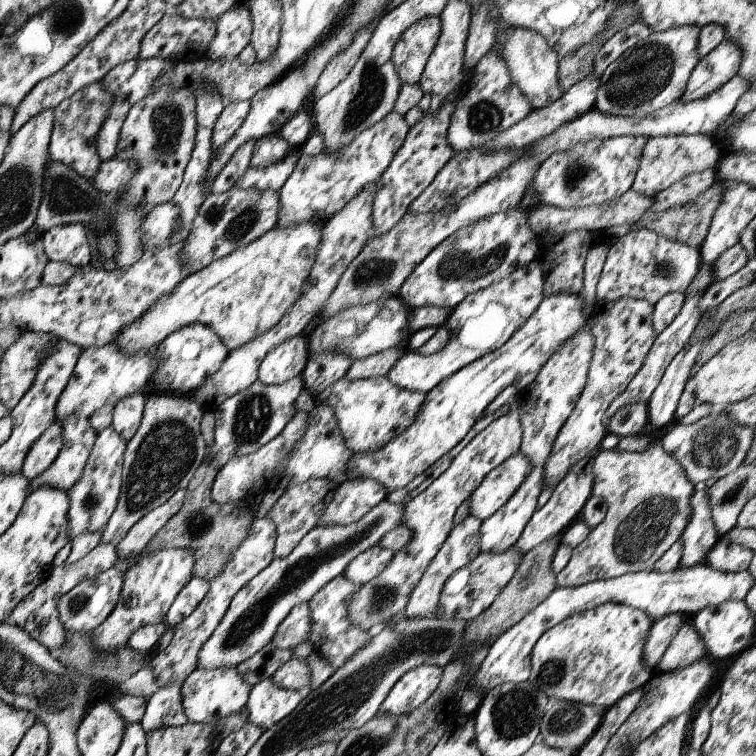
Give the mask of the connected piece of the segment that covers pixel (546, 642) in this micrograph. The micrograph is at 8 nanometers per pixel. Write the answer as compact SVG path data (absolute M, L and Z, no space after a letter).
M606 603L574 613L542 633L532 648L528 681L550 700L587 704L605 711L626 694L643 689L654 675L642 658L652 623L646 612L624 603Z

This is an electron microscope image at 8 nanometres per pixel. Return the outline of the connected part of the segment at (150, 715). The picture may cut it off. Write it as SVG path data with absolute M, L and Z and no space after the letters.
M172 682L156 690L146 701L146 714L141 725L145 733L161 728L180 727L189 722L182 704L181 682Z

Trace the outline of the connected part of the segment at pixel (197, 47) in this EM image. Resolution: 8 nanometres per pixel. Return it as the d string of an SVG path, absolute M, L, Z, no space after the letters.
M169 7L164 18L148 32L141 44L140 58L150 60L150 58L162 58L175 62L199 61L206 58L206 53L214 36L216 36L216 21L204 19L186 19L176 7Z

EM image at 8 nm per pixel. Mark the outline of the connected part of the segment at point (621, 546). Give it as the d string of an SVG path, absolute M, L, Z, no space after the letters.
M660 441L648 444L641 452L618 452L612 449L599 449L592 457L593 485L592 495L602 496L606 500L606 516L602 522L591 529L586 540L572 549L570 562L556 575L558 587L577 587L602 579L621 577L626 573L651 571L656 560L666 552L674 542L680 539L688 518L690 518L690 496L695 486L684 474L684 468L676 462L676 458L664 452Z

